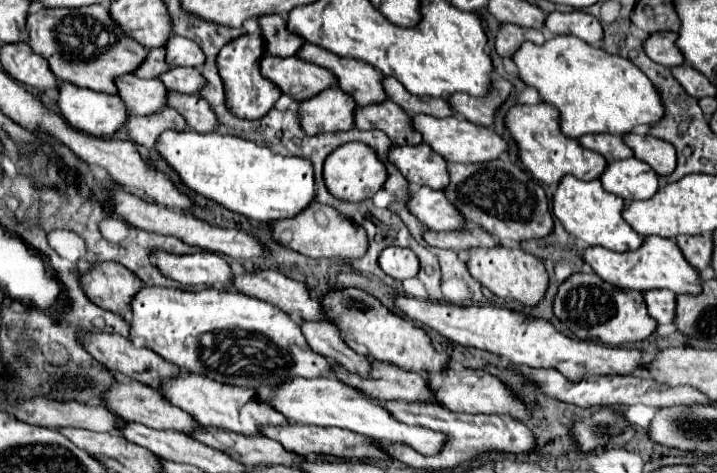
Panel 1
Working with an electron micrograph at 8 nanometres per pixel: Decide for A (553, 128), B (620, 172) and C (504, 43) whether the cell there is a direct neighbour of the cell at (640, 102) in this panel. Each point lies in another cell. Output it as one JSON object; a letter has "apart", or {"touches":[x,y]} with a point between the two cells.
{"A":{"touches":[559,120]},"B":"apart","C":{"touches":[531,42]}}

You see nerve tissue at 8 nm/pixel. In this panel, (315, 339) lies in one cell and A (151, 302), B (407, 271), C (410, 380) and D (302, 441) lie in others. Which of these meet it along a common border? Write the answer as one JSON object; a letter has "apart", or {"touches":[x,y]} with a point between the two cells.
{"A":{"touches":[309,345]},"B":"apart","C":{"touches":[353,372]},"D":"apart"}

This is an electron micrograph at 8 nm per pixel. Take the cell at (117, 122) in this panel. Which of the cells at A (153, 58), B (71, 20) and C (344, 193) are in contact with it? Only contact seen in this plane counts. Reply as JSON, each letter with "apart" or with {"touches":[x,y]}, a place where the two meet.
{"A":"apart","B":{"touches":[88,88]},"C":"apart"}

